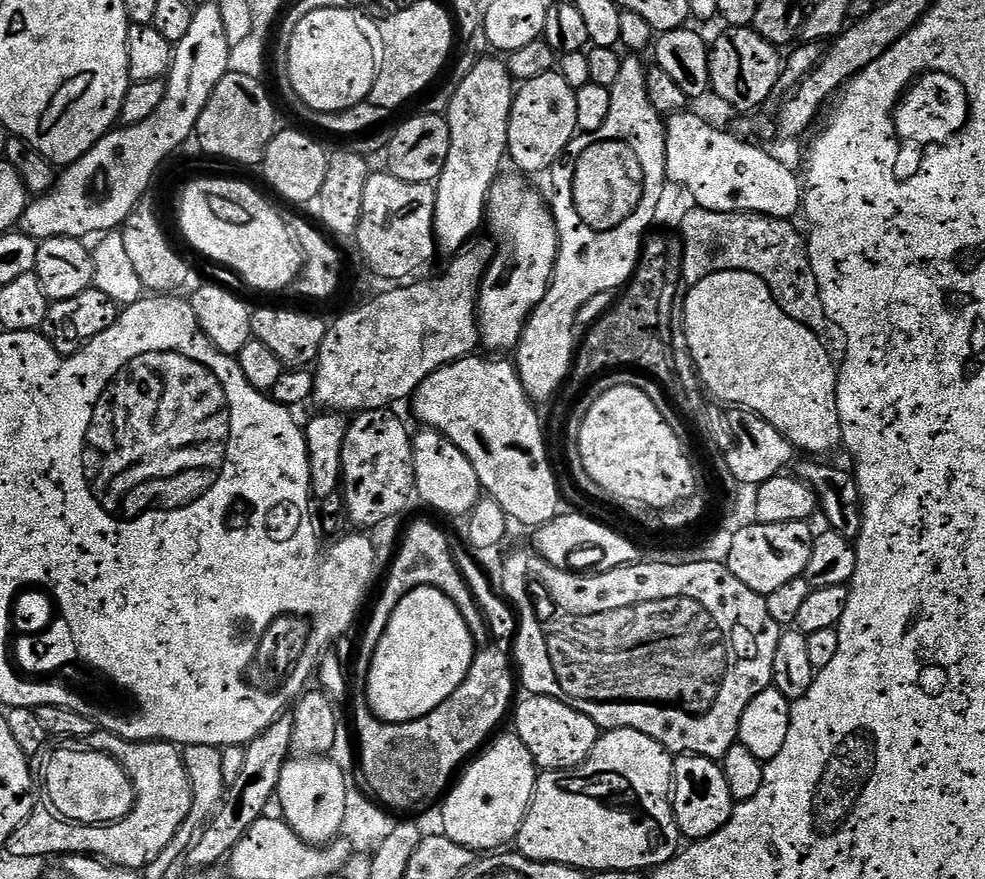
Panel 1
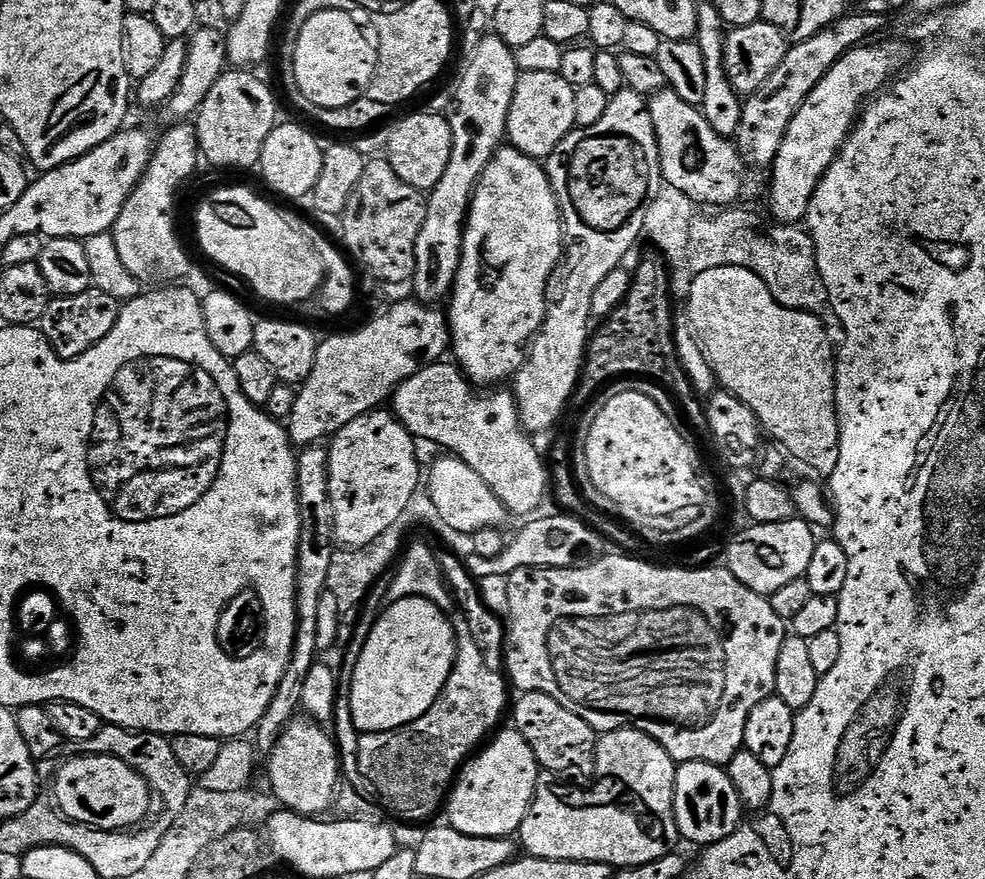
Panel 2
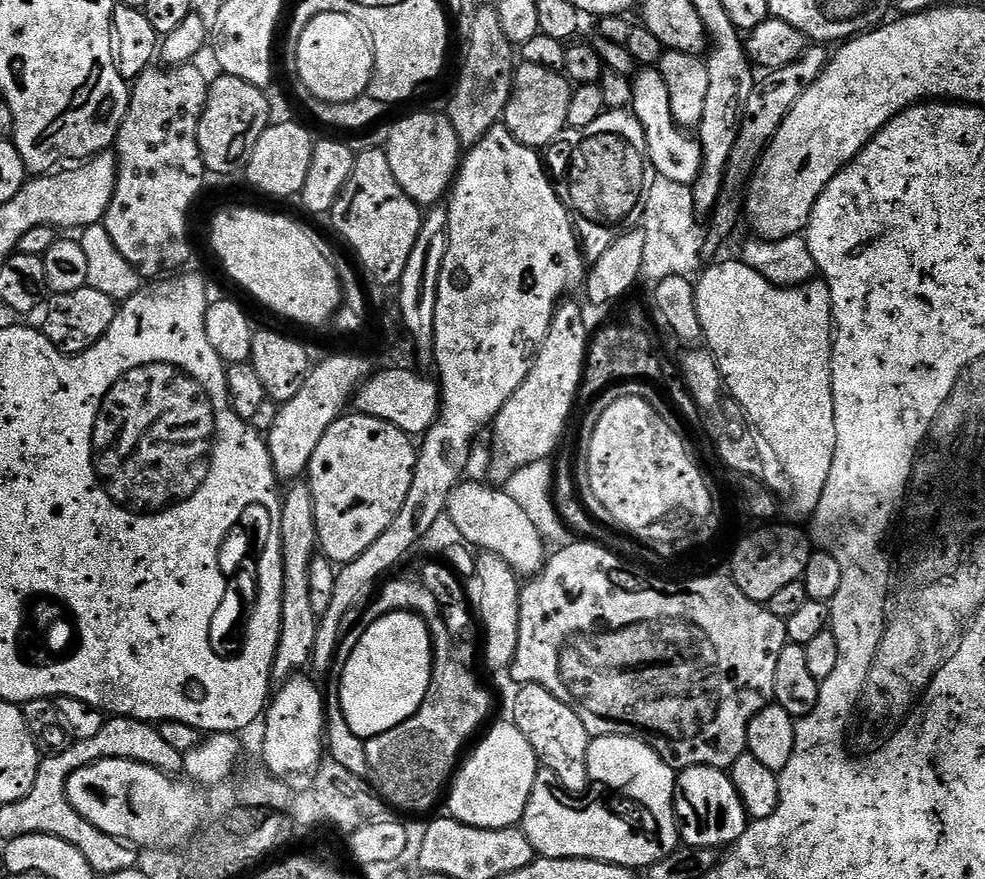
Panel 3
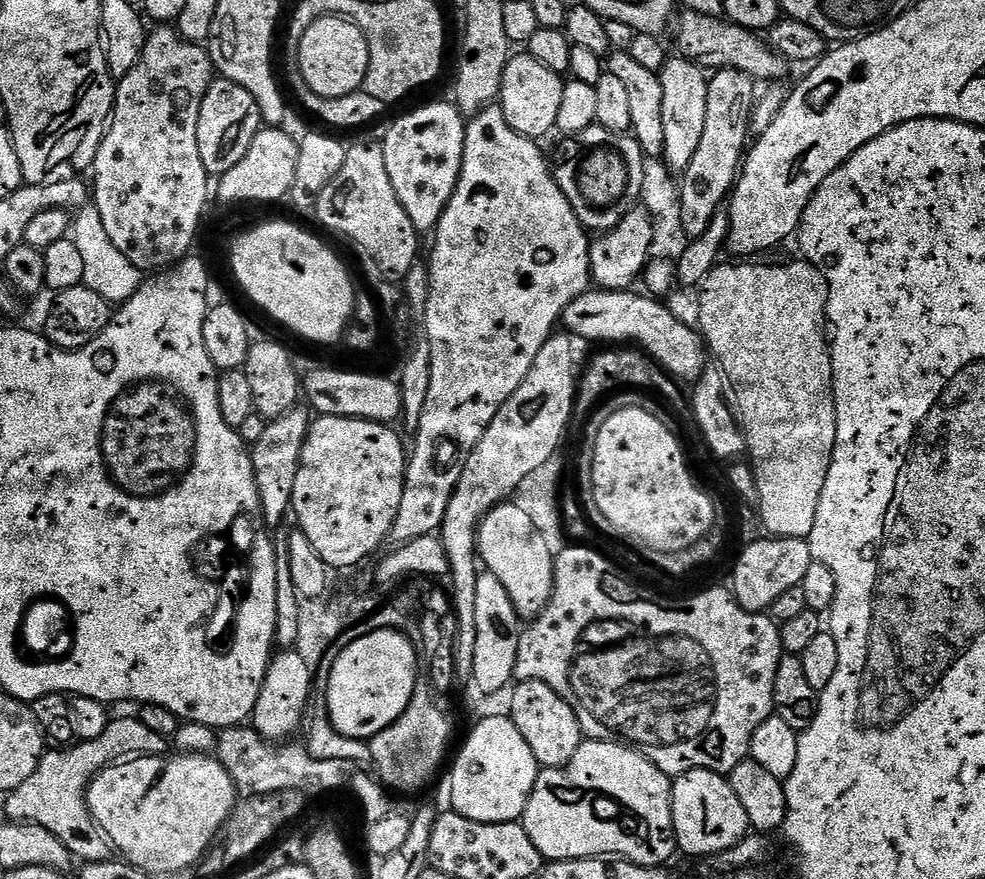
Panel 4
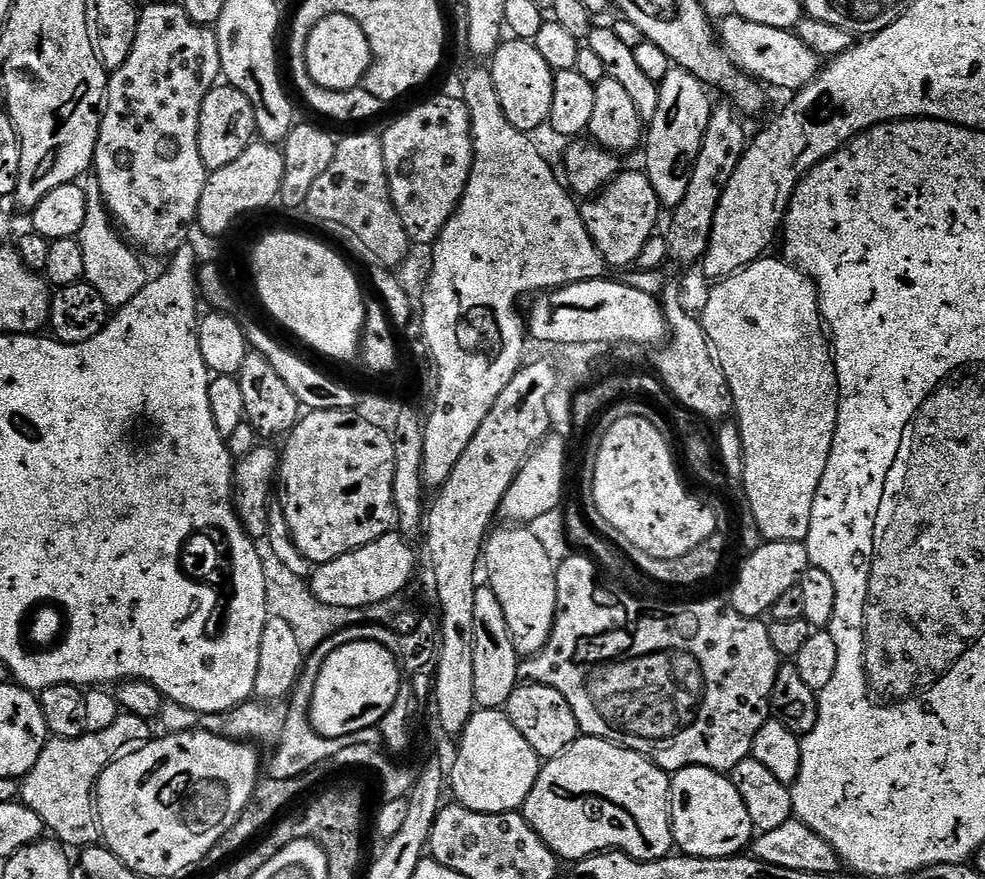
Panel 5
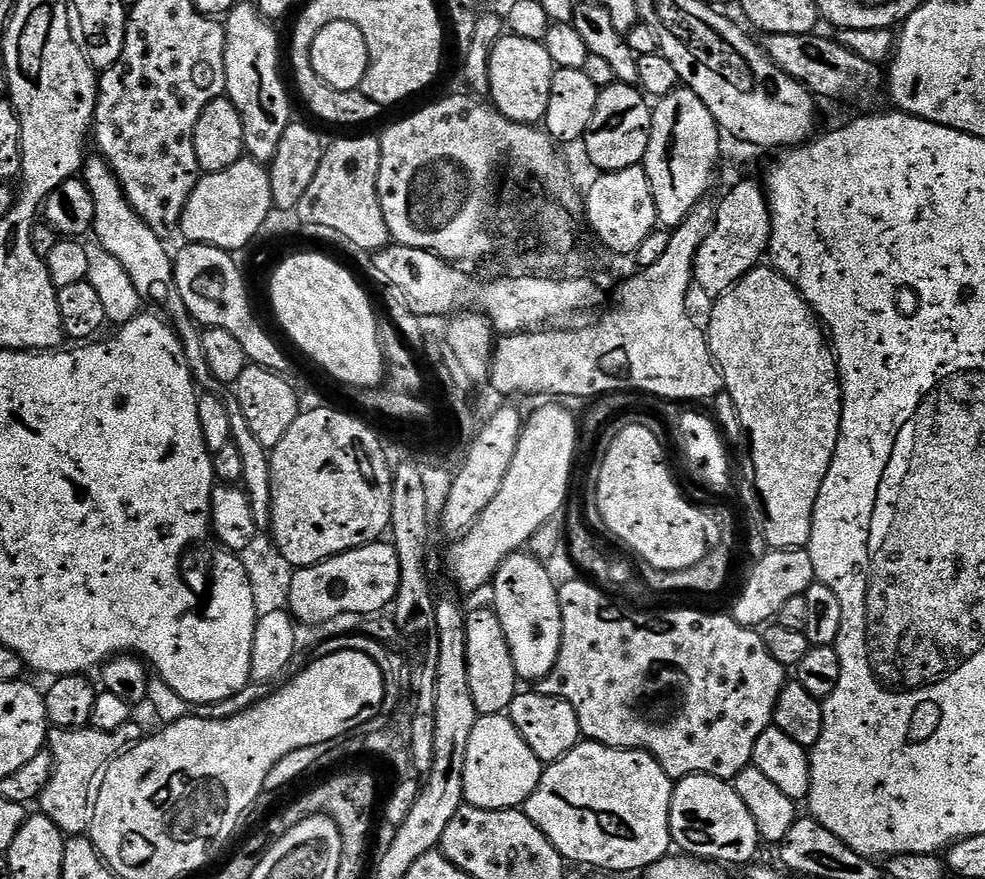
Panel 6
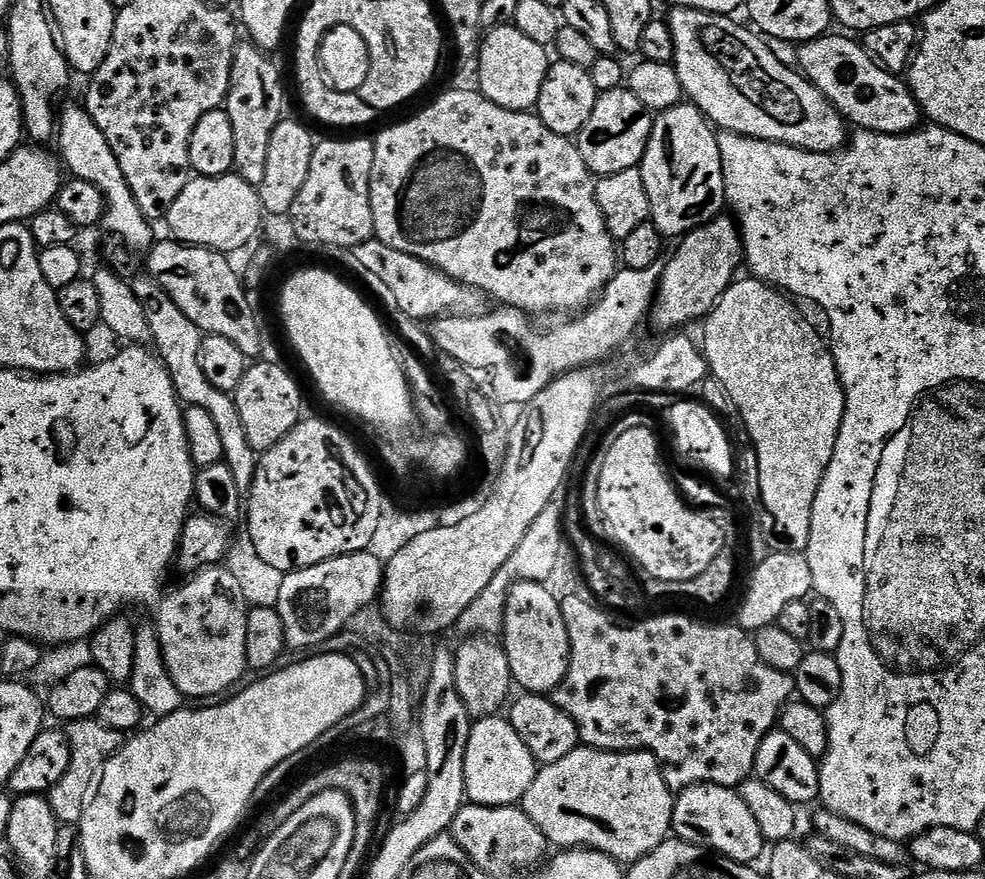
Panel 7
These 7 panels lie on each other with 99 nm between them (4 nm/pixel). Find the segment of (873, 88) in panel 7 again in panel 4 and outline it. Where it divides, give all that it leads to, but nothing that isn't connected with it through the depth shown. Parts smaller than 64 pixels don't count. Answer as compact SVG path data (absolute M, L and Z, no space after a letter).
M684 10L679 13L675 28L676 44L680 47L679 55L685 60L694 61L699 68L705 70L733 68L751 76L756 82L783 81L783 76L787 74L788 68L790 69L789 61L777 54L771 44L761 39L757 33L740 28L727 19Z

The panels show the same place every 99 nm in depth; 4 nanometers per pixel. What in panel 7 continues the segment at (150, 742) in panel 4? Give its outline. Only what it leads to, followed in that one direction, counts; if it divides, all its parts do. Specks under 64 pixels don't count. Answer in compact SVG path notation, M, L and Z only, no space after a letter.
M98 718L67 721L66 735L72 747L70 766L66 774L62 774L62 782L58 782L47 793L47 798L60 824L79 825L86 814L86 806L98 798L98 786L102 786L106 762L110 762L110 758L122 747L126 736L118 730L110 730L110 726Z

